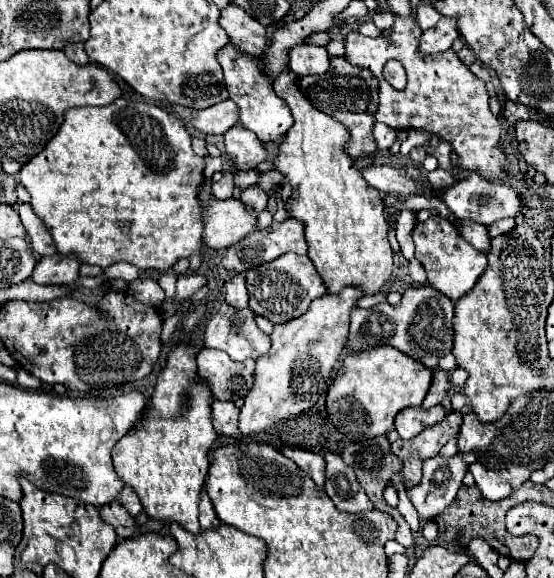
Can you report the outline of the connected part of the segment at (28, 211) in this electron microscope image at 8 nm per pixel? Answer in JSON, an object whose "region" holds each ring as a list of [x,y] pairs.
{"region":[[[19,204],[17,212],[19,212],[21,222],[23,222],[25,230],[27,230],[31,250],[33,250],[37,256],[49,256],[49,254],[55,254],[57,250],[55,250],[53,238],[51,238],[49,230],[45,228],[45,224],[35,216],[31,204]]]}

